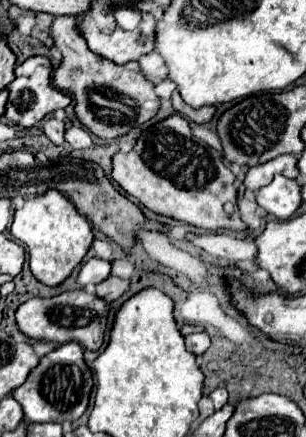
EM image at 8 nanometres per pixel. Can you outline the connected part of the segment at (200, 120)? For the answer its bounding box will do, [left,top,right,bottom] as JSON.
[173,92,215,124]

